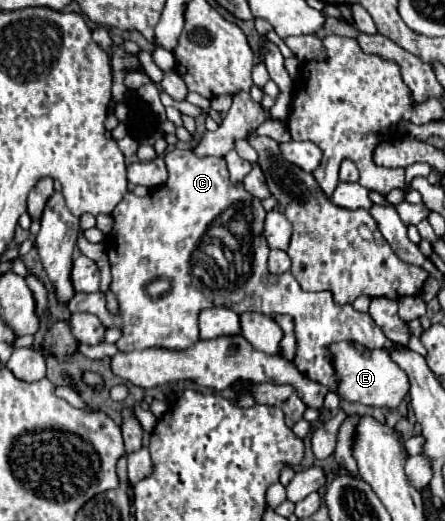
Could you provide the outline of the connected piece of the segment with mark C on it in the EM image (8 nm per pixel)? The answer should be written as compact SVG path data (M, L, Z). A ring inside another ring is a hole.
M174 149L164 155L164 161L166 161L166 167L170 169L170 179L162 187L158 187L156 191L152 191L146 197L136 197L134 193L126 193L124 199L112 211L114 227L106 239L106 253L108 253L110 269L112 269L112 291L114 291L114 295L118 299L118 307L120 307L118 315L112 315L106 309L106 297L102 293L76 293L74 299L68 303L68 309L72 313L78 313L78 311L94 313L106 327L120 327L122 337L116 343L120 351L134 351L134 349L148 349L148 347L162 347L162 349L174 349L174 351L188 349L190 345L194 345L200 339L198 315L202 309L206 309L210 305L224 305L224 307L234 309L236 313L256 311L256 313L264 313L268 317L272 317L272 313L274 315L288 313L294 319L294 335L296 335L296 355L292 359L294 367L298 371L306 373L306 377L310 377L312 381L326 385L334 393L338 391L340 379L334 371L332 355L328 351L328 347L332 343L356 341L370 351L372 349L398 349L398 345L394 341L390 341L382 333L382 329L378 329L378 325L374 323L374 319L368 313L360 313L352 305L336 305L332 299L332 293L328 293L328 291L320 291L320 293L304 291L292 273L270 275L268 245L262 235L266 211L260 205L258 197L252 197L250 193L246 193L242 183L230 181L224 159L220 159L220 157L200 159L192 151ZM244 199L248 199L248 235L250 235L250 227L252 227L254 237L252 239L248 237L248 243L244 243L244 249L236 249L236 261L230 261L230 269L222 269L222 267L218 267L218 263L214 263L212 257L208 257L206 253L200 251L202 237L206 235L208 227L212 225L212 221L216 217L220 217L228 207L232 207L234 203L244 201ZM156 279L170 281L170 289L164 295L160 295L158 299L152 299L148 295L146 287Z

